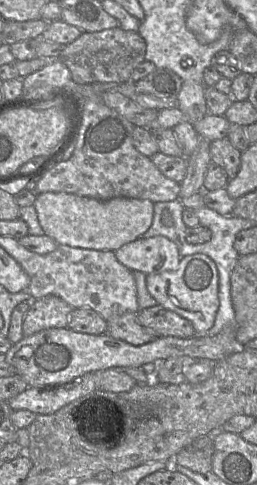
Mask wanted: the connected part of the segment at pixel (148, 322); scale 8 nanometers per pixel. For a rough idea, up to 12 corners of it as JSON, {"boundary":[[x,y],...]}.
{"boundary":[[160,305],[141,309],[138,322],[158,336],[191,338],[188,319]]}

